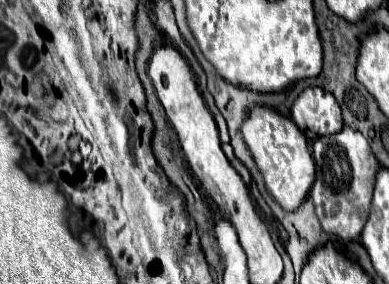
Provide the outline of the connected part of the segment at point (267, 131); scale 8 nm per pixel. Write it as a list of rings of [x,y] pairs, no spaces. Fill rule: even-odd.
[[[254,107],[242,123],[242,137],[264,177],[268,193],[284,211],[296,211],[314,183],[314,159],[304,133],[288,117],[276,113],[274,109]]]

